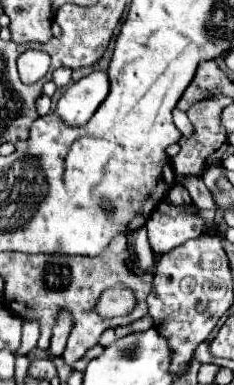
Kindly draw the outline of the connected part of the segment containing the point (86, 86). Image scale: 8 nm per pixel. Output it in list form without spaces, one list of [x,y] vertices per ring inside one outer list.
[[[93,71],[87,77],[73,83],[57,101],[55,113],[67,127],[85,125],[101,101],[109,93],[109,79],[103,71]]]

